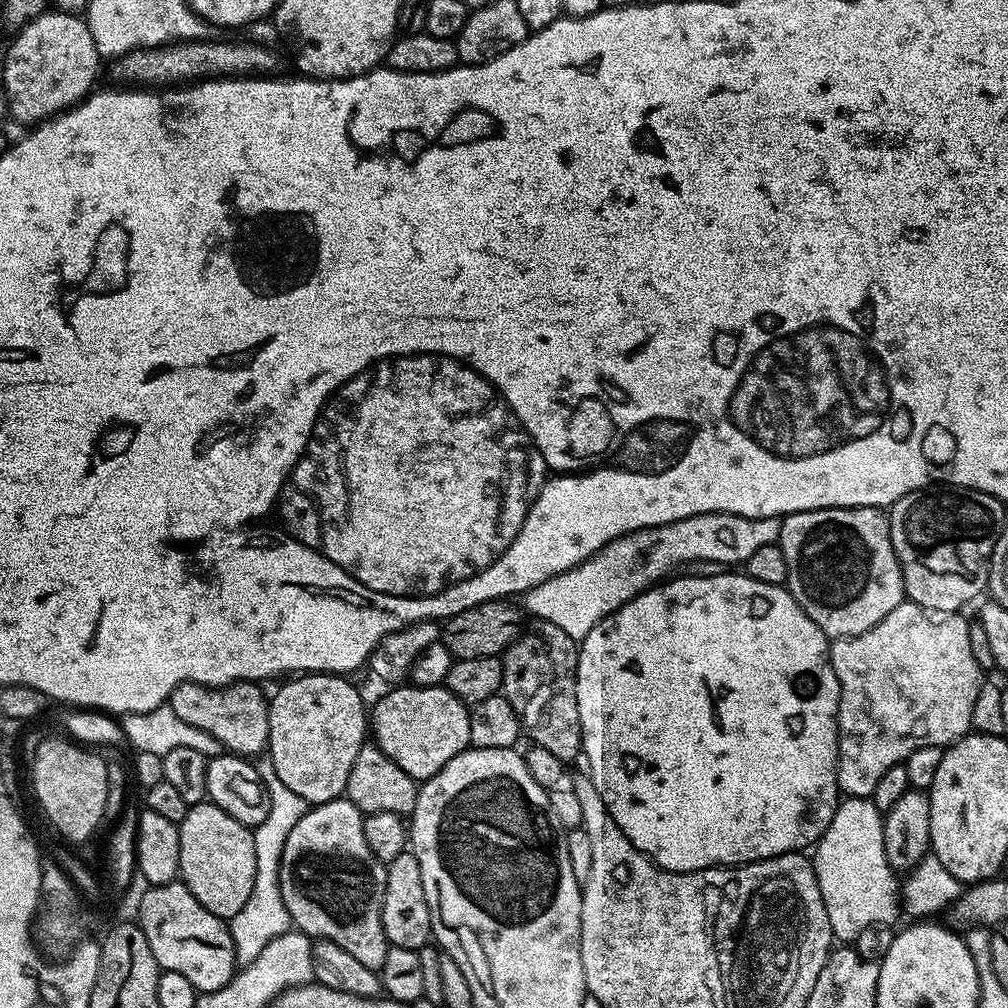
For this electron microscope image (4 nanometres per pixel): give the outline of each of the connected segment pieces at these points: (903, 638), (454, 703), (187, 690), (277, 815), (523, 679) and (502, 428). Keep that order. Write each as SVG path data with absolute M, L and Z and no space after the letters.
M911 602L894 606L878 626L866 630L866 634L847 636L841 640L832 640L828 649L828 657L832 660L832 669L840 683L840 705L838 706L838 730L840 731L840 760L836 763L836 780L840 783L841 793L845 797L871 797L874 786L882 779L882 774L896 764L903 764L914 750L922 750L922 746L938 746L944 748L955 744L957 740L973 731L974 702L978 699L978 690L982 683L982 669L974 662L974 653L970 651L969 621L963 620L960 612L931 612Z
M396 686L388 690L376 705L371 705L370 736L390 762L402 766L410 778L423 782L438 774L450 758L470 747L470 708L447 686Z
M250 680L228 684L225 688L180 684L172 691L166 704L174 710L174 714L178 714L178 718L182 718L182 722L198 726L198 730L206 730L218 738L221 749L245 758L256 758L267 749L270 734L269 697L266 692L264 696L260 688L263 687L259 683Z
M264 758L259 761L260 776L270 798L268 817L253 831L254 858L256 869L254 870L254 890L250 890L250 898L246 898L246 906L234 914L234 918L227 921L228 929L234 942L236 959L241 965L254 962L262 949L274 942L280 934L286 934L293 927L290 918L290 910L286 910L286 902L282 902L282 886L280 885L280 863L282 862L282 850L286 846L286 838L290 838L290 830L298 826L298 822L309 810L309 805L294 790L287 788L282 783L282 778L274 770L272 761Z
M536 620L533 628L521 631L518 639L502 653L502 695L514 706L526 736L537 748L550 750L554 758L571 762L582 752L580 715L576 693L577 641L545 620Z
M389 356L387 360L371 364L353 380L348 380L325 404L324 411L316 419L314 435L309 440L304 455L289 472L284 487L279 489L278 508L281 508L280 520L285 524L281 525L288 535L304 544L315 542L317 552L331 553L332 544L328 540L344 540L342 567L362 586L373 588L375 592L384 591L391 596L433 596L443 588L480 575L508 549L518 530L522 530L522 522L538 498L545 479L546 465L542 454L504 397L487 378L452 356Z

